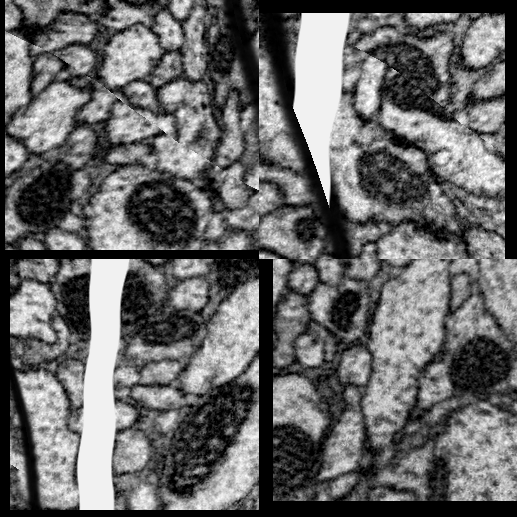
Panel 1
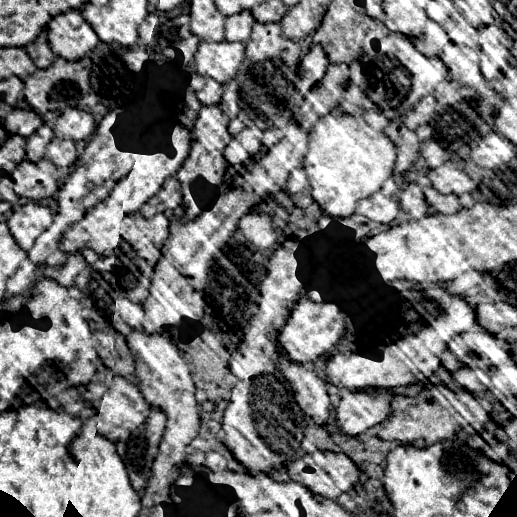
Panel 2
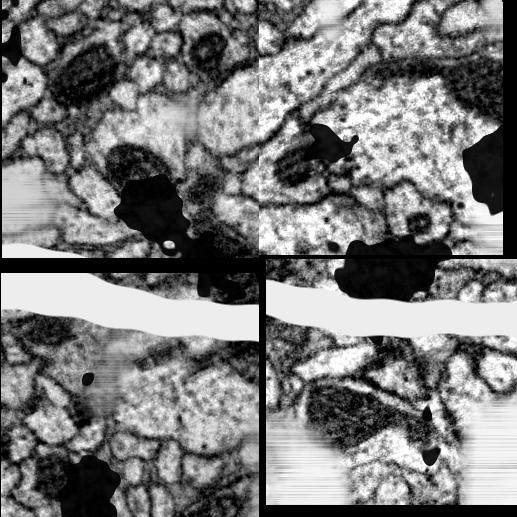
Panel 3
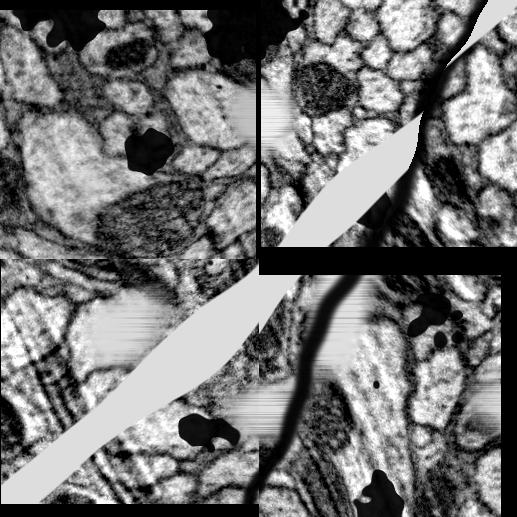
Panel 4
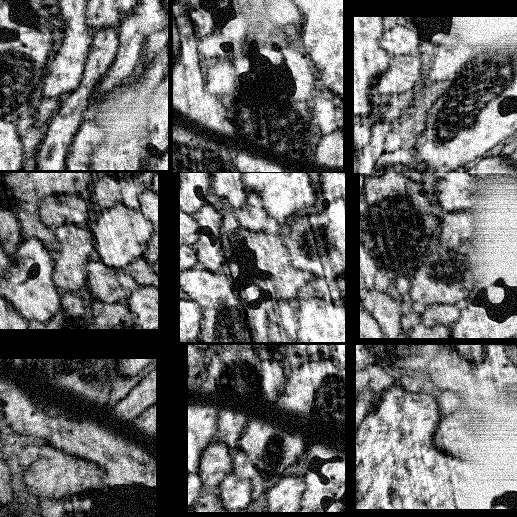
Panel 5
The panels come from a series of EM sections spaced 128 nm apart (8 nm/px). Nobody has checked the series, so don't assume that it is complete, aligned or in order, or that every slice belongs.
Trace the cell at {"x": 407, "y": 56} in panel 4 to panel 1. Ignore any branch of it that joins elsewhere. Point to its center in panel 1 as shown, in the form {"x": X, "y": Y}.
{"x": 126, "y": 127}

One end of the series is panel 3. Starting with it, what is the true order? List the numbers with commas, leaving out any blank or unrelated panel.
3, 1, 5, 2, 4

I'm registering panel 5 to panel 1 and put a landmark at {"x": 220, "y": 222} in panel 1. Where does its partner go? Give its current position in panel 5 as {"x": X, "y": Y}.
{"x": 197, "y": 51}

